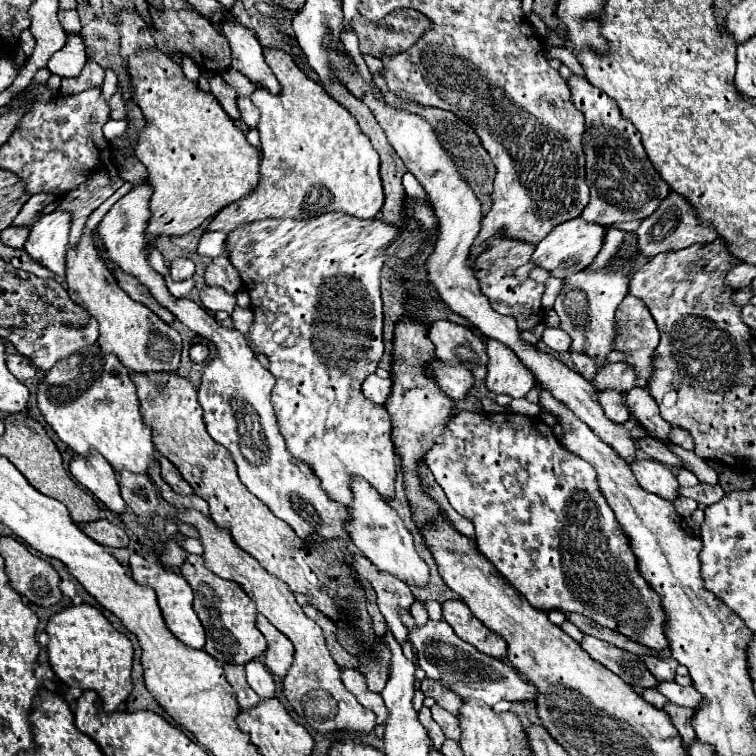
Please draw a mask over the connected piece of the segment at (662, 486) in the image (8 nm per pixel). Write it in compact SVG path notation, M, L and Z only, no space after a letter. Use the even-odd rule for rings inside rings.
M636 460L636 464L632 464L632 472L646 492L656 494L670 502L680 496L678 494L680 484L676 476L670 472L670 468L664 468L664 464L654 460Z

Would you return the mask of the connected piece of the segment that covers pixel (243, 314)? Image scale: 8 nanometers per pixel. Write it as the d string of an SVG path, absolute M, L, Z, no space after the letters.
M236 306L234 312L232 312L232 322L234 322L234 328L236 328L236 330L240 330L244 336L247 336L248 324L252 324L250 307L240 308L240 306Z

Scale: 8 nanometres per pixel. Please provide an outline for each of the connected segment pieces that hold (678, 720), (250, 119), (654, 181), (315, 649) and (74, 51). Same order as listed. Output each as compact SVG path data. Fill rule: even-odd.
M666 702L666 706L668 706L668 708L662 708L662 710L670 716L672 724L676 726L676 730L678 730L680 736L682 736L684 749L686 752L689 752L690 744L696 740L696 734L692 727L694 710L692 710L692 708L676 706L676 704L672 704L672 702Z
M238 98L238 108L240 108L242 120L248 126L248 130L254 130L260 120L260 112L256 110L256 106L250 104L250 98Z
M572 74L566 84L572 92L572 104L584 114L586 126L582 146L586 154L586 184L590 186L590 202L582 210L582 218L602 226L648 218L668 196L670 186L650 164L642 148L640 134L632 122L622 116L618 104L600 88L594 88L578 74Z
M186 510L186 512L172 512L166 516L166 520L172 522L182 522L198 528L198 538L202 542L202 558L204 564L210 572L224 580L236 582L256 604L258 612L264 614L272 626L276 626L288 640L294 644L294 662L288 668L288 674L284 676L284 696L294 708L294 712L304 718L316 732L322 734L332 734L340 730L350 730L350 732L370 732L376 722L374 722L374 712L366 710L354 694L350 694L342 680L340 680L340 668L332 660L330 652L326 650L322 628L316 626L306 614L302 612L302 606L296 604L294 594L288 594L284 588L284 582L278 580L276 576L268 574L258 560L254 560L250 554L246 554L238 544L234 544L232 534L226 528L216 526L208 516L200 514L198 510Z
M68 36L66 48L62 48L60 52L56 52L46 68L50 70L50 74L56 74L60 78L76 78L82 68L86 64L86 50L84 50L84 42L80 36Z

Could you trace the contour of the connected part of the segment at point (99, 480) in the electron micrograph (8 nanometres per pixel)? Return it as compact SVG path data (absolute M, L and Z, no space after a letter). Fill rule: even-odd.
M92 450L88 456L74 454L70 460L70 474L76 478L78 484L82 484L88 492L102 500L114 514L124 512L126 504L120 496L116 472L96 450Z

